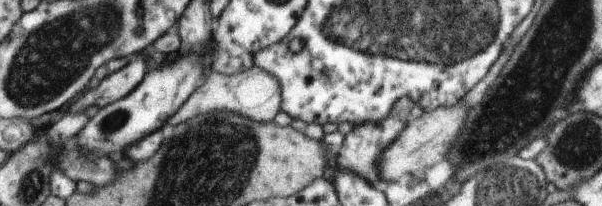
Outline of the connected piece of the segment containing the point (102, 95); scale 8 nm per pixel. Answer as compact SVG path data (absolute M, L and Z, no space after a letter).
M144 51L144 53L133 57L133 60L120 71L106 77L97 88L90 88L90 91L82 94L81 98L78 98L68 109L68 113L81 114L90 105L105 108L124 99L139 86L149 71L147 54Z

